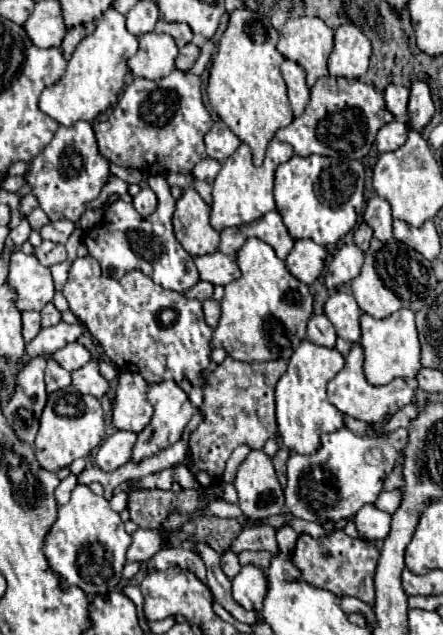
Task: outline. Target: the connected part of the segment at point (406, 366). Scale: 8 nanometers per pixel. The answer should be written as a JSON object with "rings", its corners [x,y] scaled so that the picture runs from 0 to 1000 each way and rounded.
{"rings":[[[896,488],[874,501],[842,501],[833,494],[815,494],[815,545],[824,551],[824,595],[847,605],[865,608],[878,605],[887,595],[937,595],[950,583],[946,570],[946,532],[937,517],[937,494],[932,488]]]}

